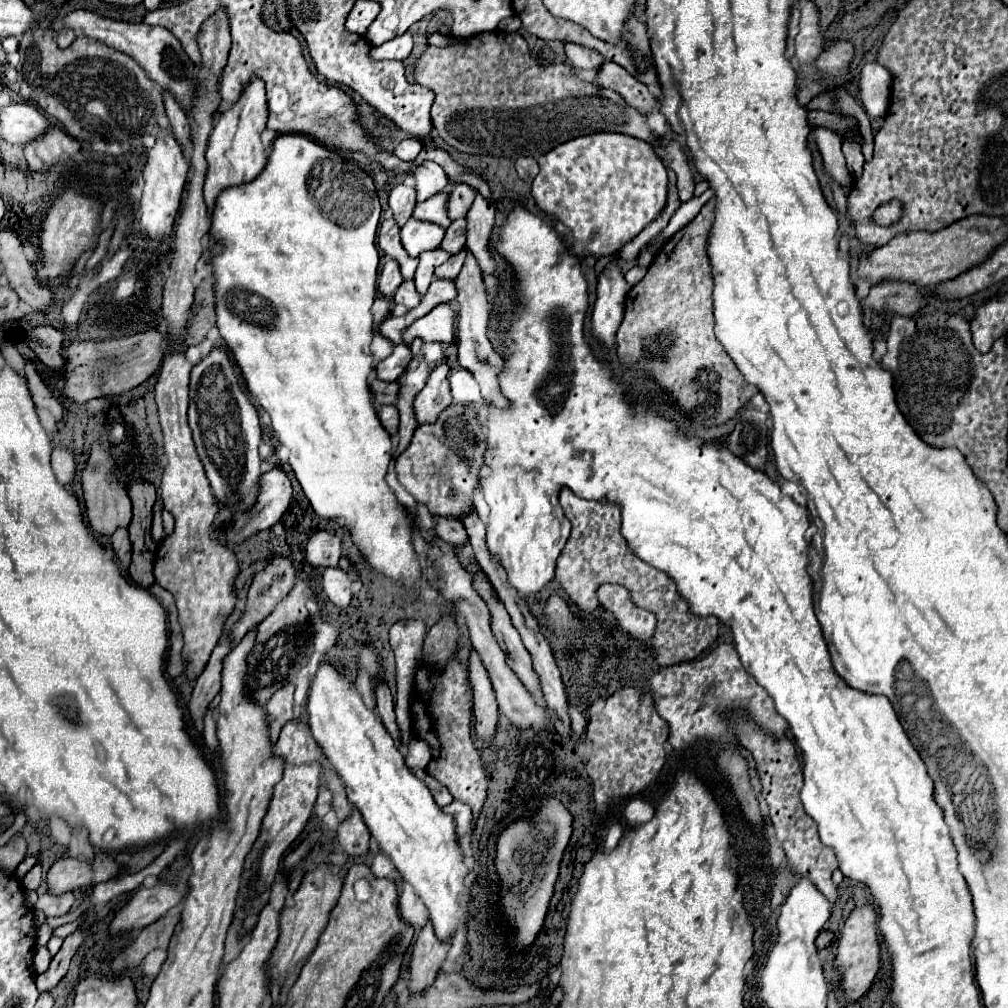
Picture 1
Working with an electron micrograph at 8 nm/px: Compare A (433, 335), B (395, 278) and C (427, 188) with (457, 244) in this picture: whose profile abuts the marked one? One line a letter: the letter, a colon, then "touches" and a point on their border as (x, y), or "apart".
A: apart
B: apart
C: apart

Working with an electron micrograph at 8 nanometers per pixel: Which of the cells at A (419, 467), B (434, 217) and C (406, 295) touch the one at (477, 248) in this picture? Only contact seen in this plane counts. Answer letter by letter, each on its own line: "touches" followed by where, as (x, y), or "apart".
A: apart
B: apart
C: apart

